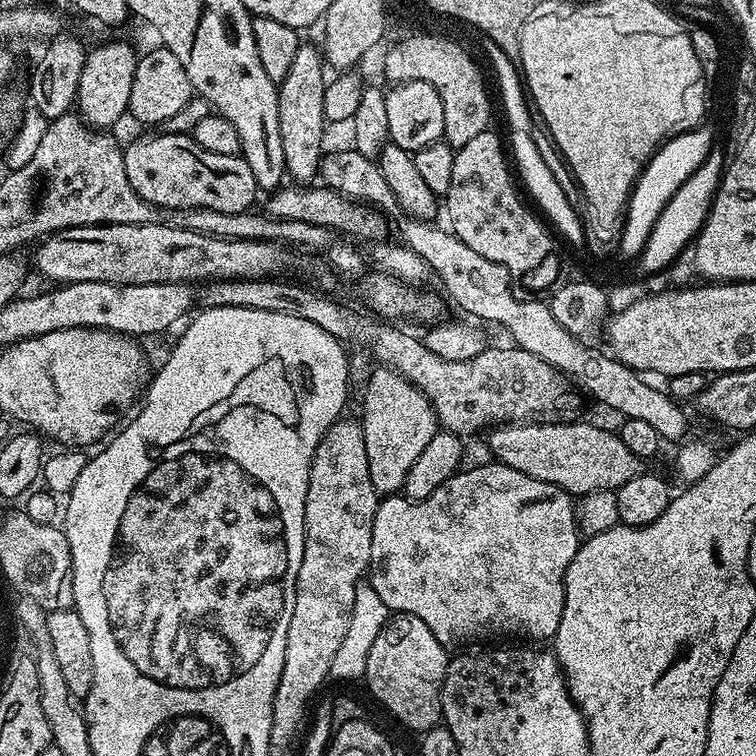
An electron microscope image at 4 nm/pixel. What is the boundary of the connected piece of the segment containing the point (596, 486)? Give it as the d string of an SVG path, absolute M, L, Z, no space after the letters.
M569 422L566 424L502 424L493 427L487 433L488 444L497 461L514 470L522 470L522 474L530 474L530 478L538 478L542 482L550 482L554 486L576 498L583 498L589 492L601 490L619 490L630 478L639 476L642 462L634 454L630 454L628 447L615 431L607 432L596 424L580 424Z

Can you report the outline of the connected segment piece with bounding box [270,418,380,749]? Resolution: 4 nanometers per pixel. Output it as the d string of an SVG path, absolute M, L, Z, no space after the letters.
M341 418L328 428L327 434L322 436L315 453L312 455L310 478L307 484L306 514L304 515L304 549L302 550L302 562L298 566L298 578L296 579L296 597L294 598L294 614L290 614L290 630L286 630L286 658L282 666L282 678L278 678L278 690L274 694L272 703L272 729L270 730L270 745L273 749L284 748L292 740L292 735L300 728L300 719L304 716L304 711L308 708L308 699L320 688L323 680L329 679L331 663L338 648L342 646L342 640L349 629L350 618L354 610L355 590L365 579L368 563L370 562L370 538L374 530L374 514L379 504L380 497L373 488L370 480L369 463L366 457L366 444L363 427L356 421Z

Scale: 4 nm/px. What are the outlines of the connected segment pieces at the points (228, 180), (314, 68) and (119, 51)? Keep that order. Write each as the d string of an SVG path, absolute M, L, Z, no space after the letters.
M160 132L145 140L136 140L124 148L126 178L133 191L158 208L205 208L220 210L222 214L247 212L258 195L254 174L243 156L210 154L202 150L191 135Z
M308 42L301 43L300 49L294 54L294 62L290 65L290 72L277 87L278 94L278 134L282 134L282 158L287 179L296 186L308 186L320 175L320 159L326 155L324 148L324 86L326 83L326 63L321 51Z
M108 40L97 48L87 49L82 78L78 78L75 107L89 128L112 130L120 119L125 119L130 102L130 82L134 82L137 59L138 52L122 40Z

